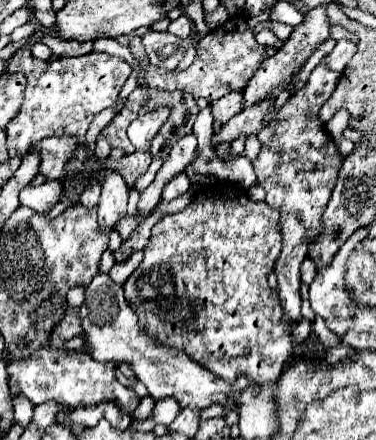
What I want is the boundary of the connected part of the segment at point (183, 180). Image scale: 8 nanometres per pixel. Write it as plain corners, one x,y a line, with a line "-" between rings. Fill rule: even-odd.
185,173
175,175
175,177
165,185
165,189
163,189
163,199
171,201
171,199
179,197
181,193
185,193
185,191
189,189
189,185
191,185
191,181
189,181
189,177
187,177

